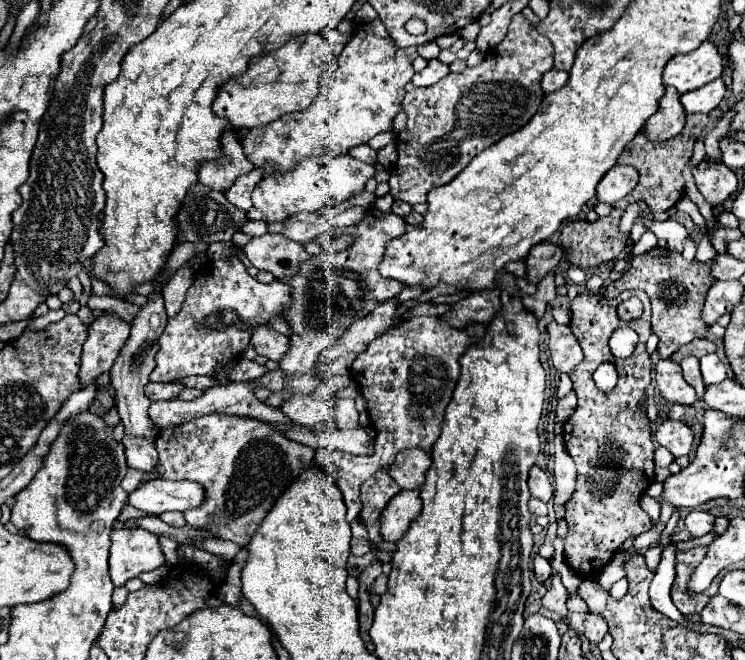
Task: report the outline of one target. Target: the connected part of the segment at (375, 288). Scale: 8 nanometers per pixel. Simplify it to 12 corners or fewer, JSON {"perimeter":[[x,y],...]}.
{"perimeter":[[372,207],[354,243],[302,263],[286,321],[286,385],[310,395],[320,353],[404,289],[378,273],[402,217]]}

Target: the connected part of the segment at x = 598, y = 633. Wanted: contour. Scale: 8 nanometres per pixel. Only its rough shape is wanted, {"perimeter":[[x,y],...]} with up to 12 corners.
{"perimeter":[[588,613],[584,621],[586,639],[600,643],[606,635],[602,615]]}

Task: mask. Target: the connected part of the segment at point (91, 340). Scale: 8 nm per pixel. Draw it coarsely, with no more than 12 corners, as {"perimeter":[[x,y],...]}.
{"perimeter":[[106,311],[88,327],[82,387],[110,371],[130,325]]}

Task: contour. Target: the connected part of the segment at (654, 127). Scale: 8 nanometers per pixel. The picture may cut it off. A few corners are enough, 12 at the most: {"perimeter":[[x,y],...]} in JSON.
{"perimeter":[[666,87],[646,123],[648,139],[664,141],[684,129],[678,91]]}

